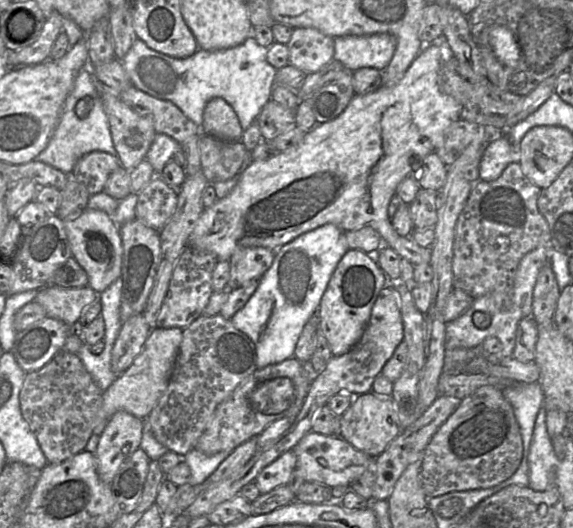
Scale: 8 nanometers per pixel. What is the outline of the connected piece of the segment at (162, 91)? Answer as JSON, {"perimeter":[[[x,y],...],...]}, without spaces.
{"perimeter":[[[251,35],[236,47],[213,51],[199,48],[187,58],[174,58],[149,48],[137,38],[120,62],[136,88],[172,102],[200,129],[206,104],[221,97],[233,108],[245,131],[256,122],[265,104],[271,100],[276,84],[277,69],[267,62],[266,50]]]}

